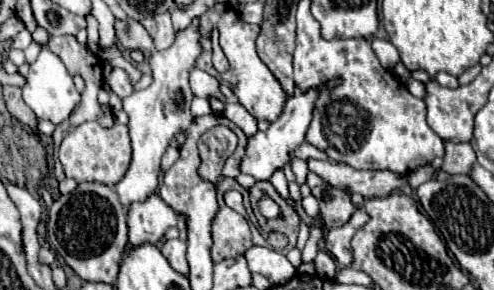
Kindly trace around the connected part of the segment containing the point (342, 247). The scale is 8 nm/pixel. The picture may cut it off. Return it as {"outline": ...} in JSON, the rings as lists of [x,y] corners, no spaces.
{"outline":[[[359,207],[353,217],[337,229],[331,229],[325,233],[325,249],[343,265],[349,267],[353,263],[353,255],[351,255],[351,239],[355,235],[355,231],[359,231],[359,227],[363,227],[367,223],[367,213]]]}

